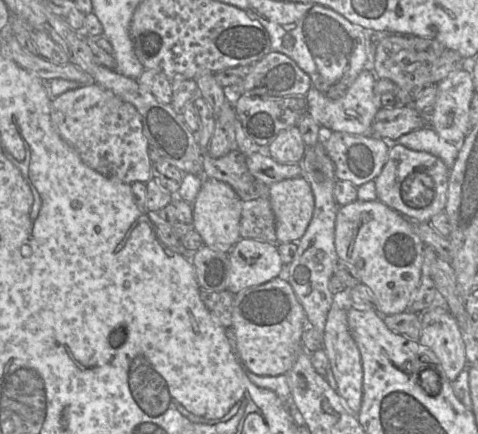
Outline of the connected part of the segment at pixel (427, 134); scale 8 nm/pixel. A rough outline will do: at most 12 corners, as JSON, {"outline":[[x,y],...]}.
{"outline":[[430,126],[404,134],[390,143],[440,158],[449,169],[459,145]]}

